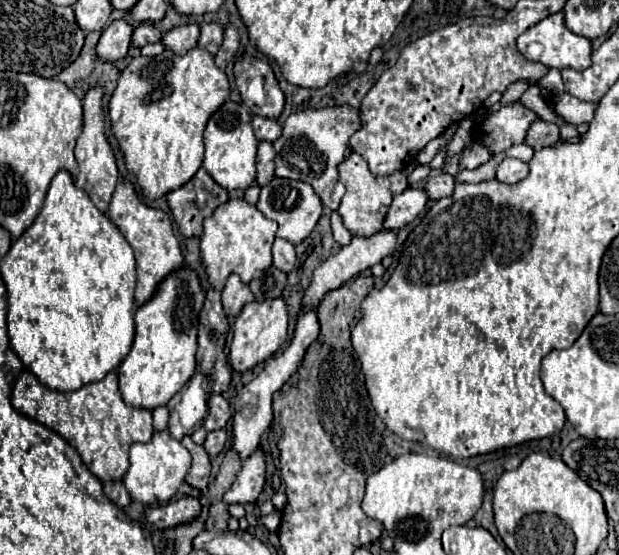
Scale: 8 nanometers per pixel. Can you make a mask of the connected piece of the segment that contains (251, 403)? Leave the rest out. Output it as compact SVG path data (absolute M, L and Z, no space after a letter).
M317 309L315 311L303 311L303 315L299 315L297 319L297 327L293 333L293 339L289 343L289 347L281 353L281 355L273 355L271 359L267 359L265 369L249 383L245 385L233 403L233 437L231 437L231 447L235 447L235 451L239 451L239 457L245 459L249 457L249 453L253 453L259 445L261 435L265 433L265 429L271 425L273 421L273 411L271 411L271 397L273 393L283 387L283 383L287 383L287 379L297 371L299 363L303 361L303 355L307 351L307 347L319 337L319 319L317 319Z

